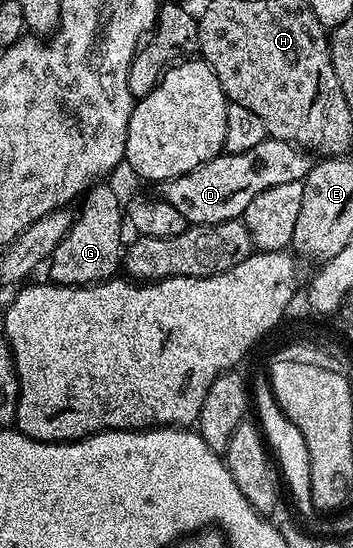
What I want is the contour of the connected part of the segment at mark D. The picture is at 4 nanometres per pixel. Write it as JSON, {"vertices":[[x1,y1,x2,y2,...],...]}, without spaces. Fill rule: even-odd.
{"vertices":[[267,137,262,144,250,148,250,152,221,152,206,164,169,182,159,183,158,190,190,224,213,226,219,222,234,222,246,212,246,204,250,204,258,192,266,192,266,188,274,188,274,184,303,182,310,169,307,157,309,155,296,143]]}

